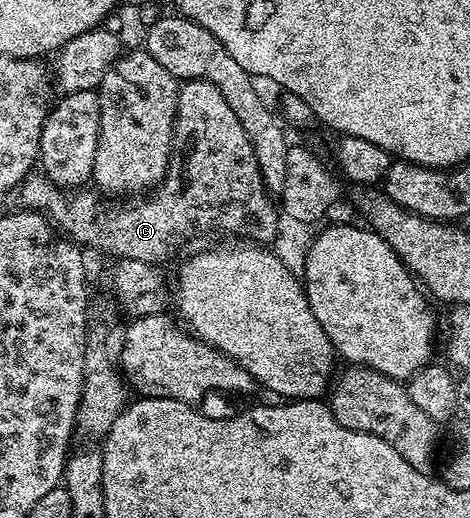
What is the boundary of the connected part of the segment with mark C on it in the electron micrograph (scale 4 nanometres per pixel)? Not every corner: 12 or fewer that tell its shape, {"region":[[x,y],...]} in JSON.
{"region":[[210,81],[179,84],[168,171],[129,207],[18,188],[71,242],[163,264],[180,231],[257,245],[278,207]]}

